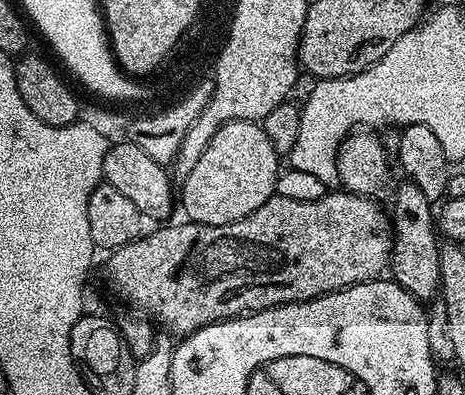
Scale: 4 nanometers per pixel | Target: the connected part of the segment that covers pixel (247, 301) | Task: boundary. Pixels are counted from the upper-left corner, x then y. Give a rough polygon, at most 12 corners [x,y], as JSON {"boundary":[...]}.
{"boundary":[[277,193],[111,252],[173,336],[381,278],[375,198]]}

